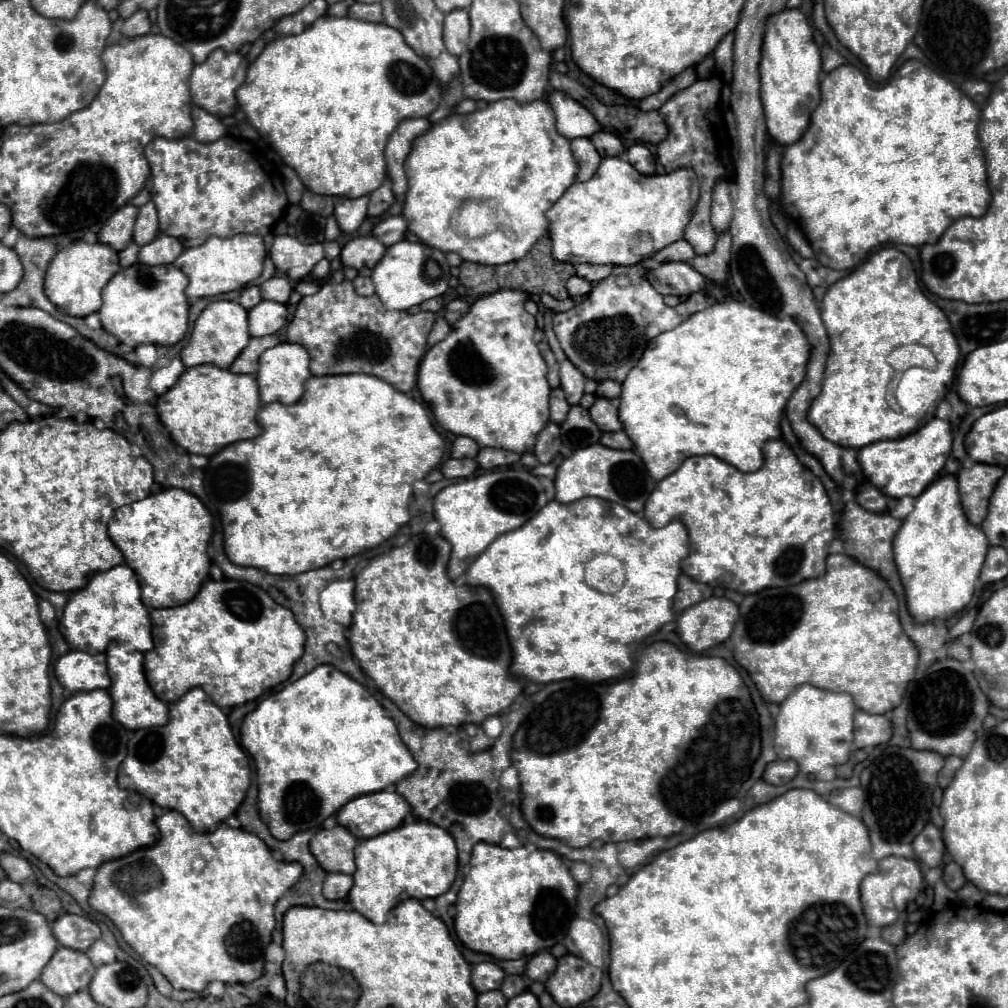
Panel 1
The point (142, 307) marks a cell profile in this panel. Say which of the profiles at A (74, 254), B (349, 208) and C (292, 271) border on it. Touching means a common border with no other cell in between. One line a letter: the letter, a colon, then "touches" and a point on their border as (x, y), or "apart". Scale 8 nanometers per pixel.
A: touches (103, 288)
B: apart
C: apart

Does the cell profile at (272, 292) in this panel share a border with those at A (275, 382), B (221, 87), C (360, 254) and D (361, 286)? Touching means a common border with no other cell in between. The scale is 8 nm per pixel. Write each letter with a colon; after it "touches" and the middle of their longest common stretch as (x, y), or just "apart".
A: apart
B: apart
C: apart
D: apart

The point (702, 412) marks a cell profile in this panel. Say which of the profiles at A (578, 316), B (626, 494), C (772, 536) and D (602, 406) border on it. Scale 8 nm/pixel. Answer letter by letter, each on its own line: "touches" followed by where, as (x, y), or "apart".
A: touches (655, 337)
B: touches (644, 465)
C: touches (724, 461)
D: touches (618, 414)

